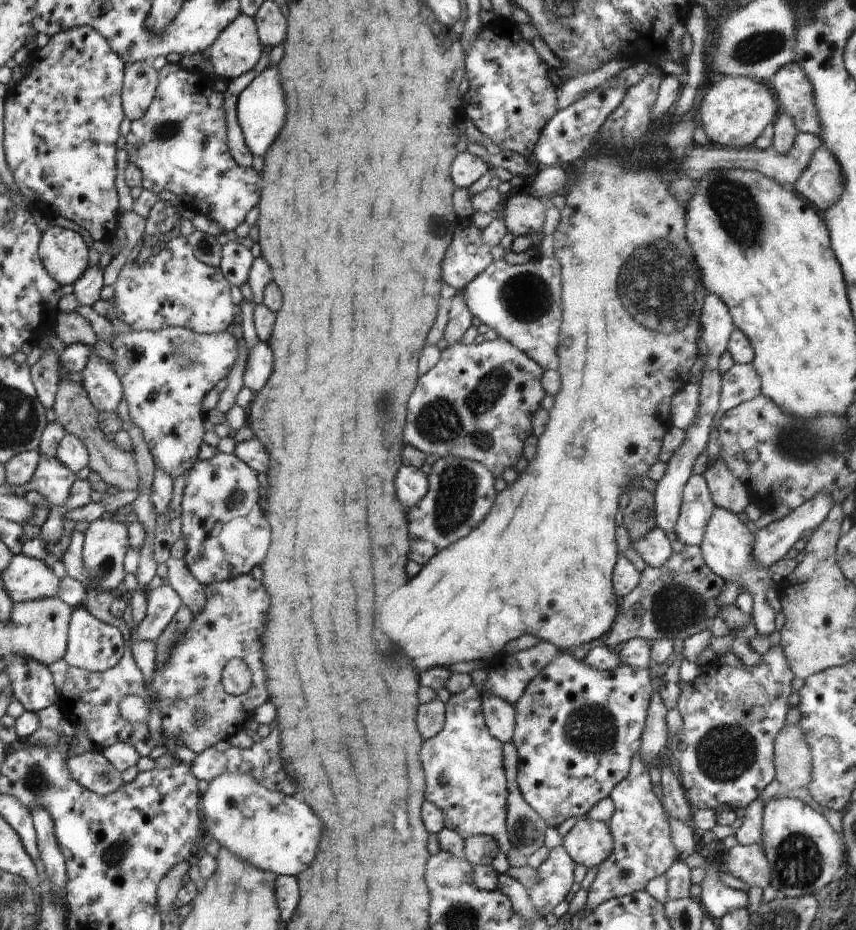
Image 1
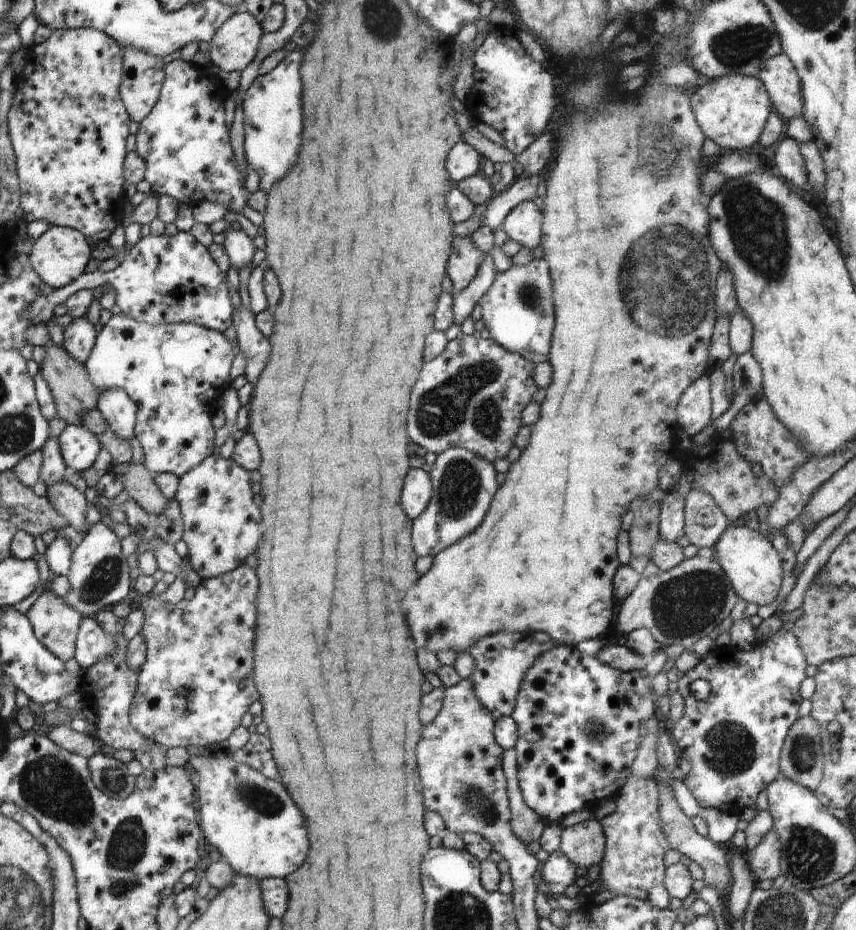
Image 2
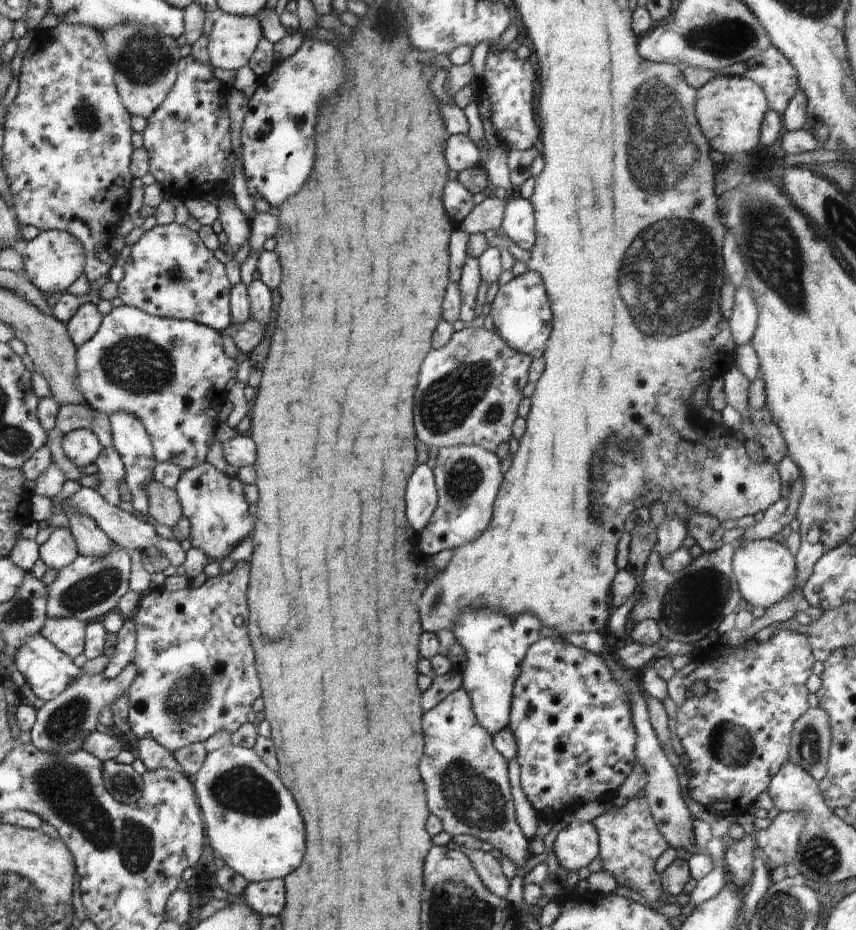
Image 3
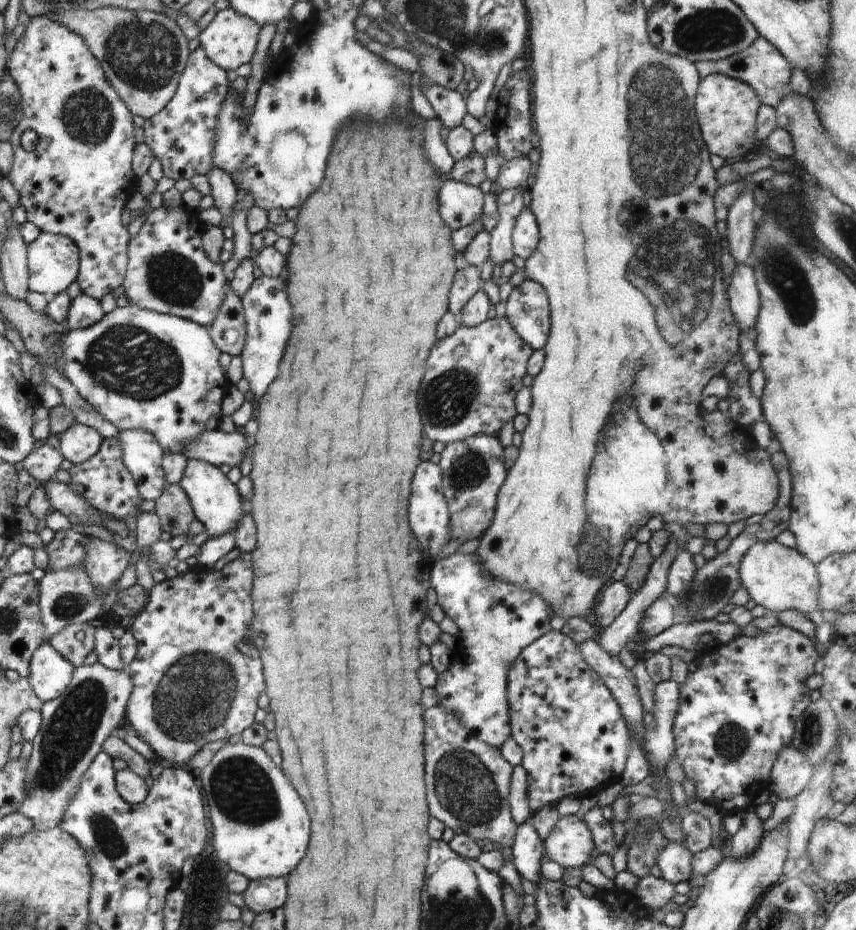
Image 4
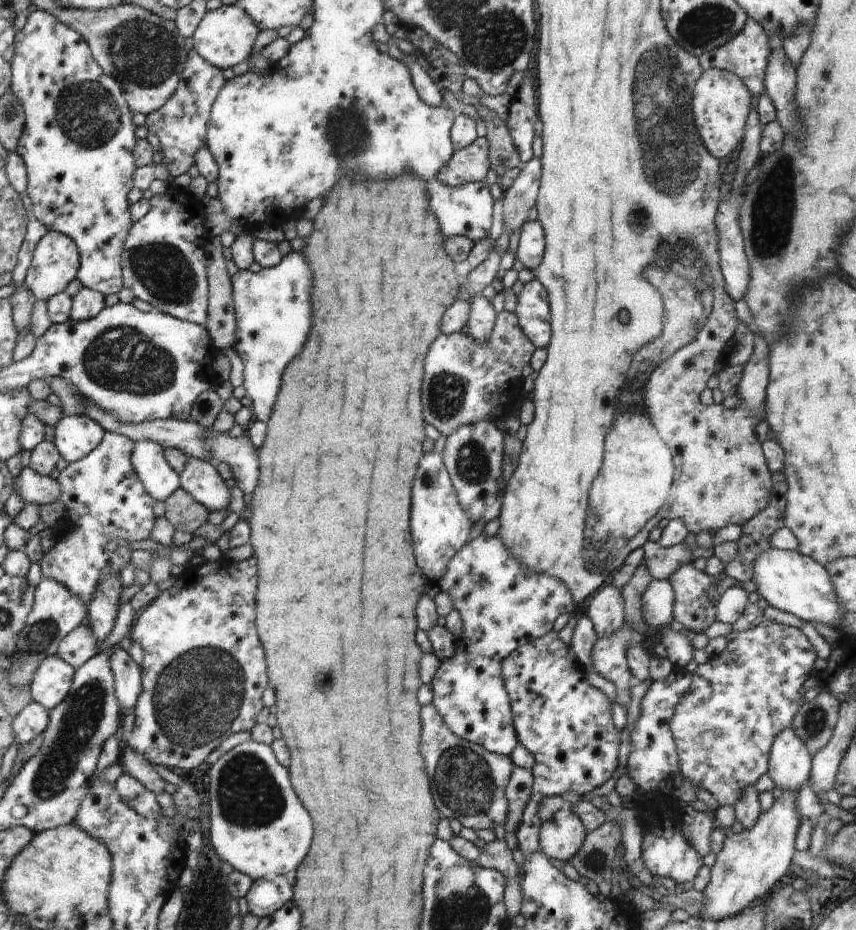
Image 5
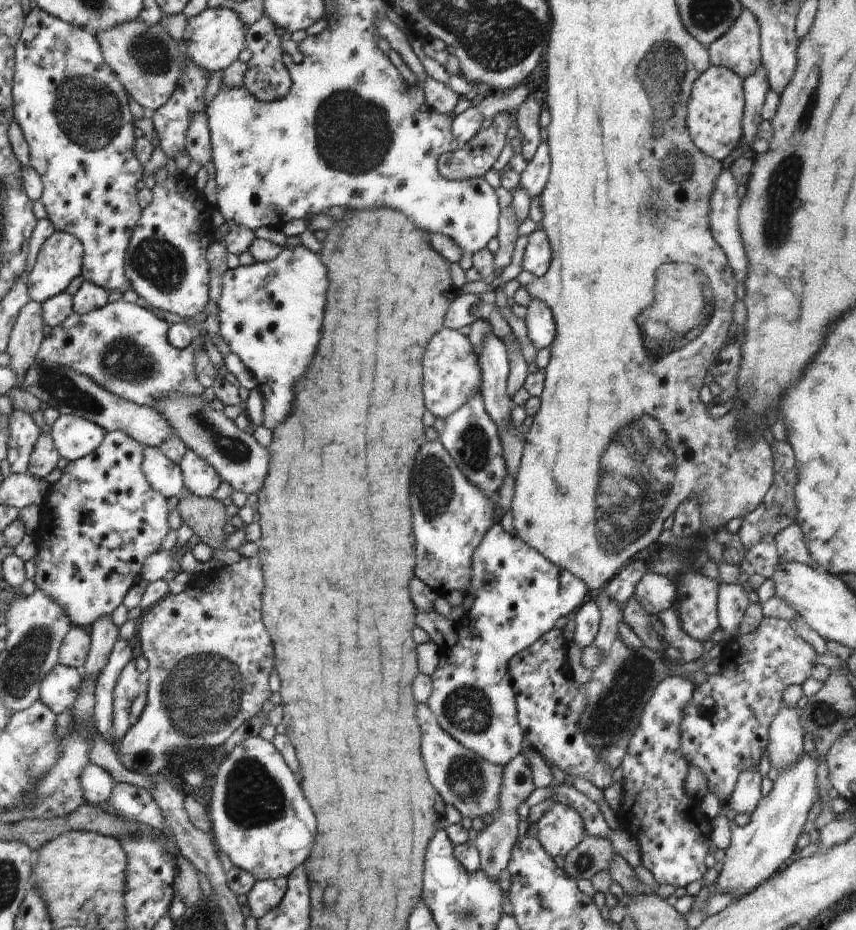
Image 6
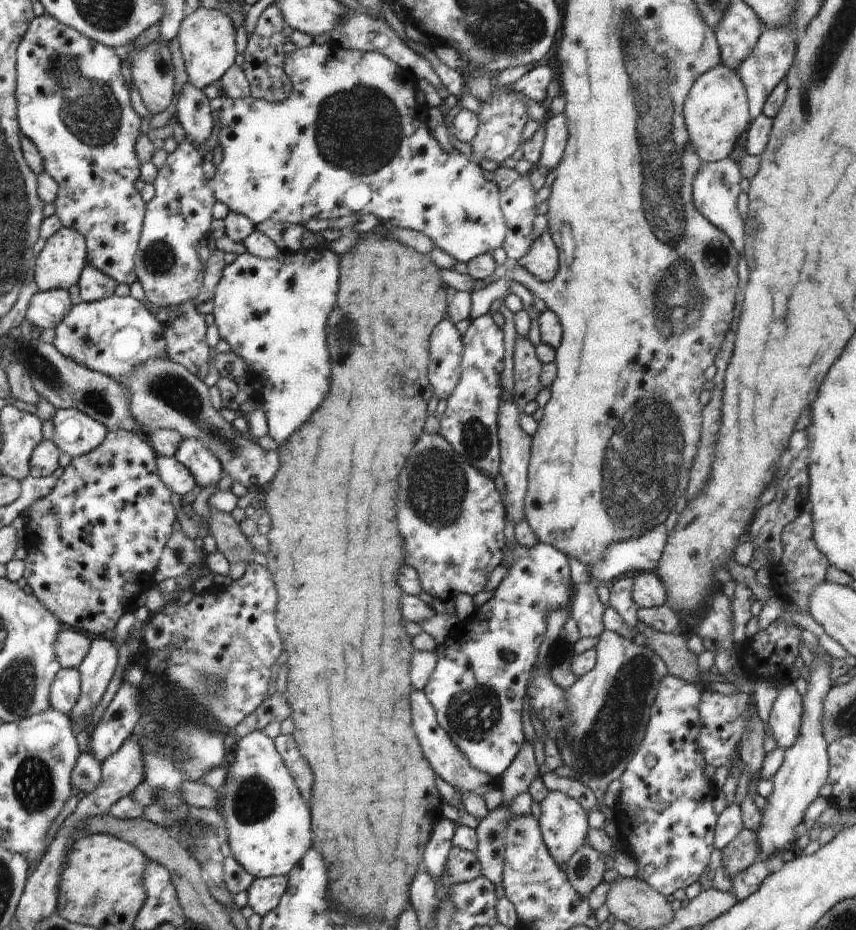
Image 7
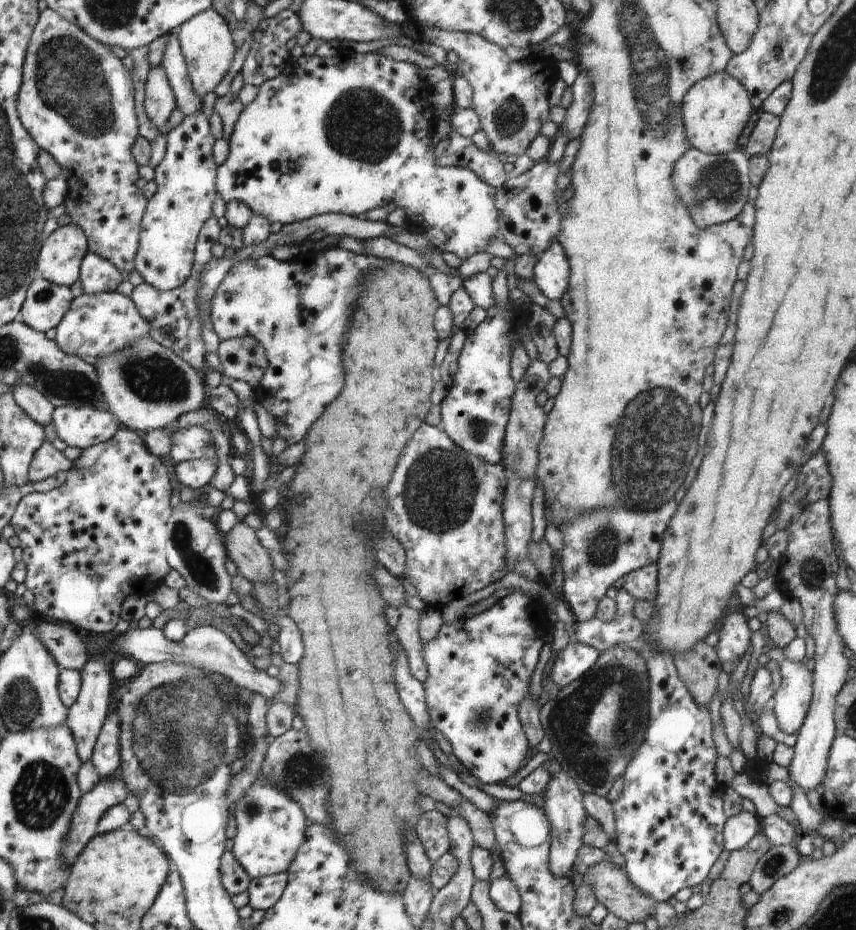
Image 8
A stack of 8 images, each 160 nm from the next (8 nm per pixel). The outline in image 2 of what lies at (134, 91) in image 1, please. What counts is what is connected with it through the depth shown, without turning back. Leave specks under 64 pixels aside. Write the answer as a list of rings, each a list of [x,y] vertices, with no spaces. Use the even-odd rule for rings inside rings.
[[[127,48],[123,53],[124,82],[120,88],[122,100],[136,121],[150,115],[160,100],[165,82],[166,65],[162,57],[141,49]]]

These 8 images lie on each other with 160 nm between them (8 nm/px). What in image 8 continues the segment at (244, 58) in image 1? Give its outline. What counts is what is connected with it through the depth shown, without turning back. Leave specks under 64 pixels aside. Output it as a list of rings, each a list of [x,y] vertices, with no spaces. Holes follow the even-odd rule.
[[[212,6],[198,15],[194,15],[192,19],[188,19],[177,30],[178,42],[190,82],[200,98],[204,94],[212,92],[222,82],[222,78],[226,76],[226,72],[232,66],[232,58],[234,58],[236,48],[234,48],[232,29],[228,28],[228,25],[225,17]]]

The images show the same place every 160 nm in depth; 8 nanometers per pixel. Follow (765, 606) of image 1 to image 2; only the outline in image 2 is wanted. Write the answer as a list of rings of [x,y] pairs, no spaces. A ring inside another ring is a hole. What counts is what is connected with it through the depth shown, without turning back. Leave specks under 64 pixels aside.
[[[730,524],[724,529],[713,549],[718,564],[740,599],[744,599],[746,603],[754,602],[758,606],[774,602],[784,574],[781,558],[772,546],[771,537],[759,530],[750,529],[747,524]]]

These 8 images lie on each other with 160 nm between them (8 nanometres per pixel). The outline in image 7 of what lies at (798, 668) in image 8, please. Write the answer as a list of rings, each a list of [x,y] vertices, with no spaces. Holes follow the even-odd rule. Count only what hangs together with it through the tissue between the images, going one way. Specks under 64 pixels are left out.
[[[792,682],[780,691],[769,714],[768,728],[778,747],[786,750],[798,738],[803,717],[803,699]]]

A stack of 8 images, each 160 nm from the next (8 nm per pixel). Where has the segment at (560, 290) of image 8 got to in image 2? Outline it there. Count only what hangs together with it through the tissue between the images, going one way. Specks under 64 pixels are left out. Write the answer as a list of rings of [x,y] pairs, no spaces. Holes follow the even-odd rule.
[[[524,201],[508,213],[500,228],[510,239],[533,250],[541,244],[542,223],[543,213],[534,201]]]

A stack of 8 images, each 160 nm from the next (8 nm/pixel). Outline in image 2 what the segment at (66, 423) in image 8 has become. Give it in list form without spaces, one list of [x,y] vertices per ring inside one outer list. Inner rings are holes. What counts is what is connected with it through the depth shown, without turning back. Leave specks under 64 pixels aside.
[[[84,424],[66,425],[57,439],[69,472],[81,473],[93,466],[100,443],[98,436],[91,433]]]

